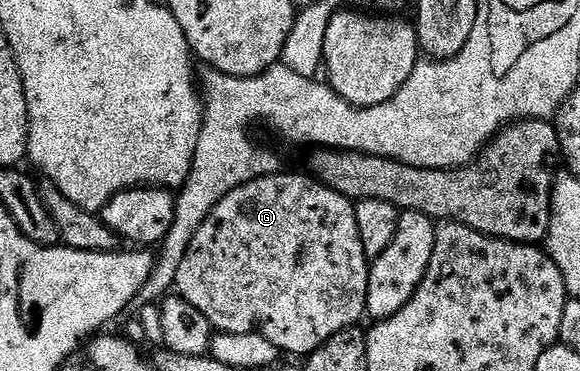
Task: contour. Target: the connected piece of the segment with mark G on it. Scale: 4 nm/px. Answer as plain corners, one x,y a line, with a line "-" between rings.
278,171
266,177
257,177
251,183
243,183
235,187
221,202
213,208
211,215
195,231
191,239
191,247
187,247
187,255
183,255
183,263
179,263
177,272
176,292
195,311
203,311
211,322
214,330
219,333
234,333
235,335
247,335
258,333
263,339
271,339
275,347
282,354
302,353
308,355
314,353
331,335
339,335
339,331
354,328
357,321
367,313
367,283
369,282
369,267
371,259
363,251
363,239
359,239
359,223
355,223
354,202
349,198
339,195
328,185
322,185
312,176
304,177
301,173
284,173

